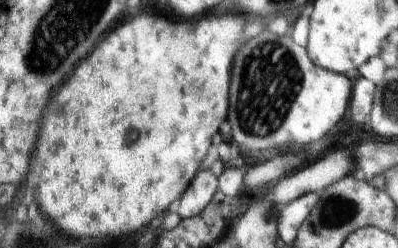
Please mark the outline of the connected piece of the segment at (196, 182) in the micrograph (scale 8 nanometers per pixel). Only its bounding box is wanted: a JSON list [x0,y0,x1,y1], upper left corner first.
[177,169,218,218]

